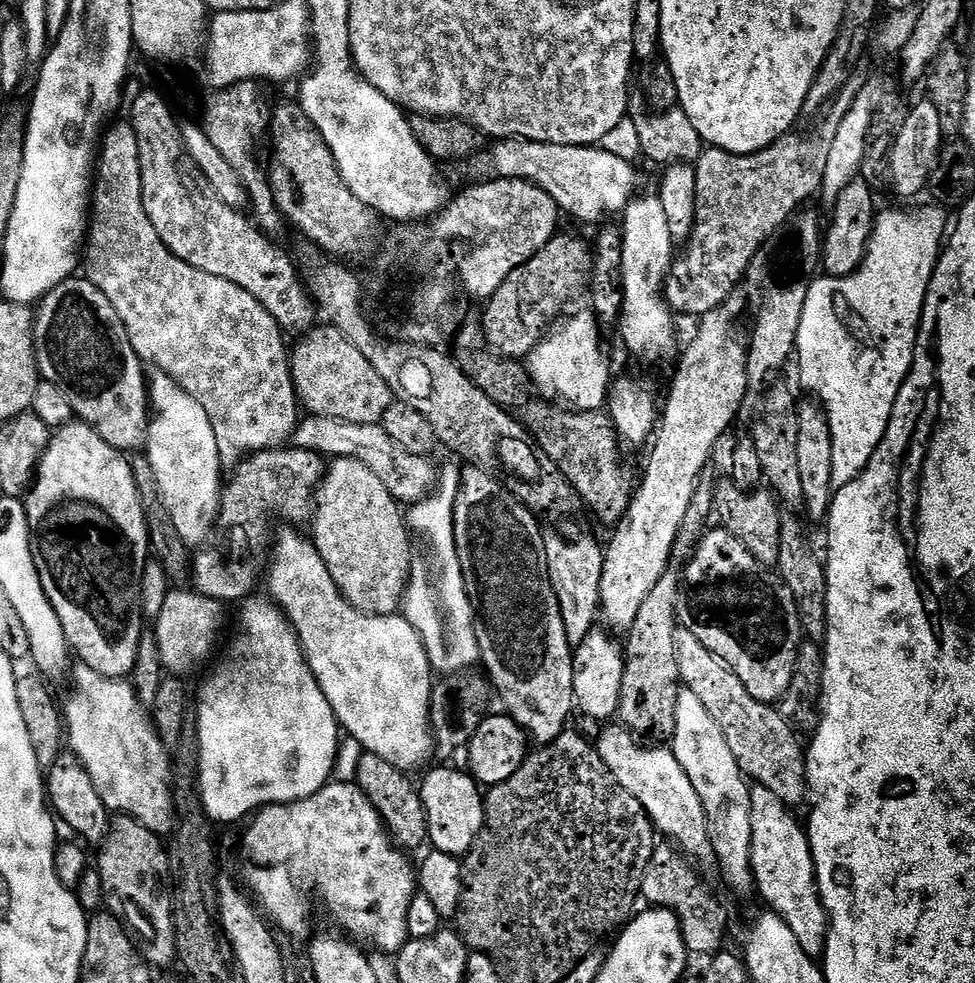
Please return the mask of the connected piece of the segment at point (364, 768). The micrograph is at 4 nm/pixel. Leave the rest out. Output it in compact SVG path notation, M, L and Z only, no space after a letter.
M373 752L360 754L356 766L354 782L363 791L373 808L379 813L391 839L404 850L424 846L428 839L424 805L422 804L415 783L412 784L401 769L394 767L385 759L378 758Z

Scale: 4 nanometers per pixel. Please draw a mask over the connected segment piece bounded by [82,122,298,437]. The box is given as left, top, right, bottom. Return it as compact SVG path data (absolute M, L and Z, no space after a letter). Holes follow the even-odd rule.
M128 122L110 128L103 133L98 148L98 171L94 176L94 195L90 200L83 275L94 286L98 286L106 298L110 298L110 306L114 306L118 318L122 318L130 342L141 361L153 360L159 371L175 379L194 399L199 396L228 396L228 392L240 392L240 396L248 396L248 390L264 392L264 400L272 396L272 400L268 400L268 408L272 408L272 420L280 420L280 424L272 424L274 430L270 433L291 437L293 433L290 426L298 426L298 401L292 386L286 348L284 352L284 340L280 337L281 327L242 286L226 278L204 273L166 248L143 210L139 136ZM204 364L232 368L232 372L236 372L236 380L228 380L228 384L240 384L240 388L204 388L204 380L200 380L200 388L196 388L196 380L192 380L192 376L196 376L196 368L200 368L200 376L204 376L204 372L208 372Z

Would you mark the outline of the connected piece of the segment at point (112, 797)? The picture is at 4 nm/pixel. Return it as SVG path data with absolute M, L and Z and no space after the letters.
M79 665L74 674L74 694L62 706L66 736L70 738L76 758L89 774L103 804L114 814L128 815L144 824L156 835L169 833L174 826L174 811L169 795L168 777L171 775L171 757L161 742L147 711L142 710L131 681L110 679L100 675L88 665Z

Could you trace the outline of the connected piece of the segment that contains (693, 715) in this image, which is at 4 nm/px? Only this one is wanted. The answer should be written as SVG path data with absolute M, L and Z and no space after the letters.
M688 687L678 691L675 708L675 730L670 747L702 802L708 822L708 837L712 843L715 863L720 863L724 880L744 896L754 885L752 875L751 787L726 743L722 730Z

